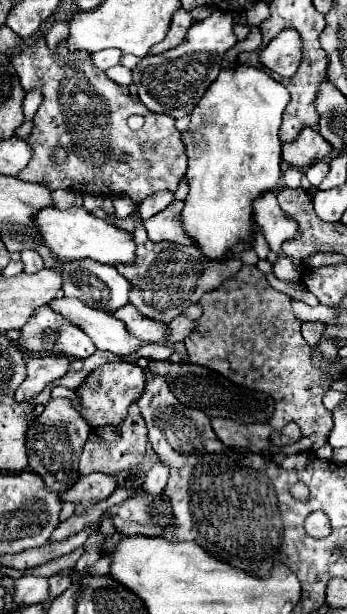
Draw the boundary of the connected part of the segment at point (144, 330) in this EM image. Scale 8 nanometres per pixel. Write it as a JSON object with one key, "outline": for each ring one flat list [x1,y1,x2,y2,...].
{"outline":[[123,305,123,309,113,311,113,317,117,317,119,321,125,323,127,331,137,337,141,343,161,343,167,323,155,323,147,317,143,317,137,309,133,309,133,305]]}

